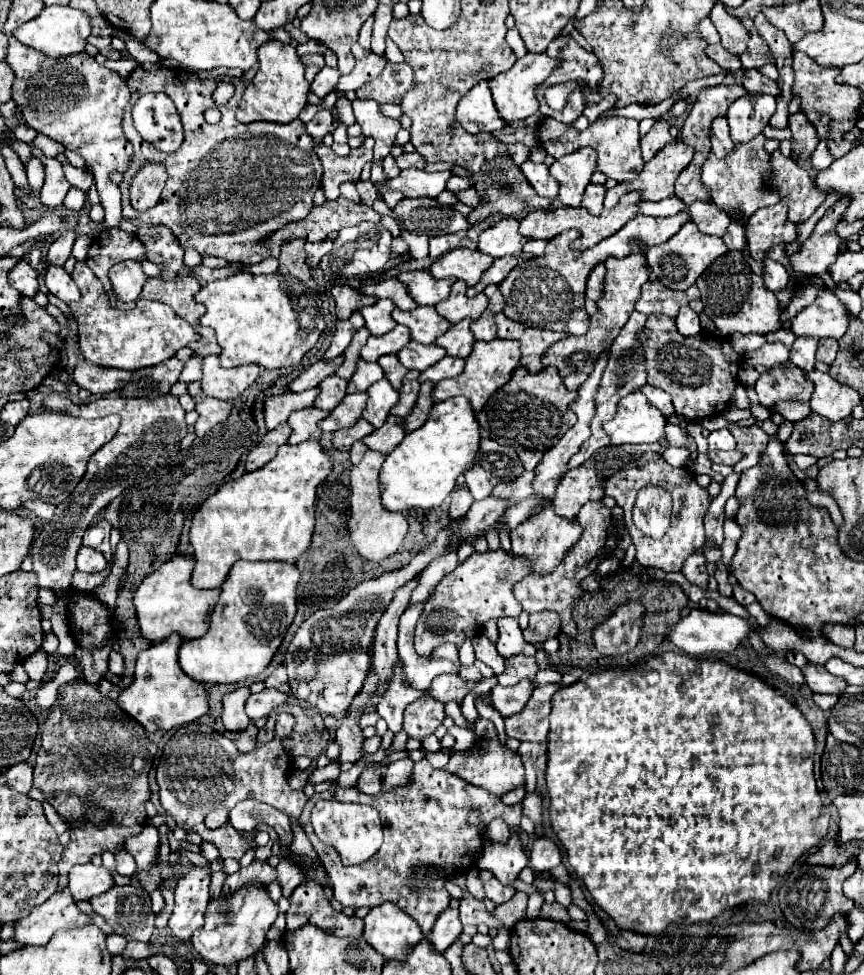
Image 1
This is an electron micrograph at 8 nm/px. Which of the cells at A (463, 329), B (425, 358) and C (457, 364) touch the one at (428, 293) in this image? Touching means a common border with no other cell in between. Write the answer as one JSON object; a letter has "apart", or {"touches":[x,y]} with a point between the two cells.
{"A":"apart","B":"apart","C":"apart"}

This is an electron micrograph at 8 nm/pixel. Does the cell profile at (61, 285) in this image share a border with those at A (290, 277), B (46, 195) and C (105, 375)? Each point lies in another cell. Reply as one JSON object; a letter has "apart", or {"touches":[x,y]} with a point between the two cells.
{"A":"apart","B":"apart","C":"apart"}

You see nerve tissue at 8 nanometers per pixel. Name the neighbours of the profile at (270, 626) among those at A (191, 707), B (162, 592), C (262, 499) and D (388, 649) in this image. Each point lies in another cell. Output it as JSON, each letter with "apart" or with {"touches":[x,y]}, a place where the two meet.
{"A":{"touches":[183,669]},"B":{"touches":[210,619]},"C":{"touches":[253,560]},"D":"apart"}

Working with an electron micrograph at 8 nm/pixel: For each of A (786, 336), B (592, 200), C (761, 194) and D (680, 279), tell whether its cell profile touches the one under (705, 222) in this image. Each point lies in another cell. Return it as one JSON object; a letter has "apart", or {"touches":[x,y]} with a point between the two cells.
{"A":"apart","B":"apart","C":{"touches":[722,210]},"D":{"touches":[704,232]}}

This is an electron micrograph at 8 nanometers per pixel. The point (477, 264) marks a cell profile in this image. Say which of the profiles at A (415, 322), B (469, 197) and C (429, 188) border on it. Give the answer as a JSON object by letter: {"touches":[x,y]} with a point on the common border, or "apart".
{"A":"apart","B":"apart","C":"apart"}

